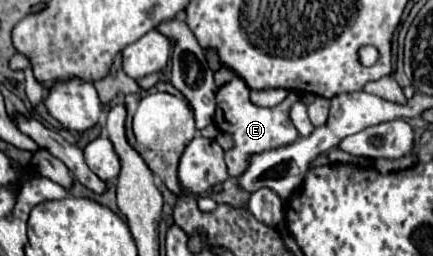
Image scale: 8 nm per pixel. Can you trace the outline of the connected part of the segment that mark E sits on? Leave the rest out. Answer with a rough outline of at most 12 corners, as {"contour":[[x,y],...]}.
{"contour":[[240,77],[216,95],[216,125],[230,133],[232,177],[248,155],[298,139],[288,117],[296,91],[268,109],[252,105]]}

